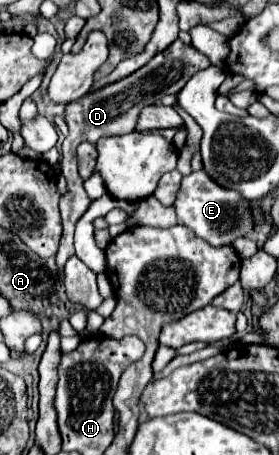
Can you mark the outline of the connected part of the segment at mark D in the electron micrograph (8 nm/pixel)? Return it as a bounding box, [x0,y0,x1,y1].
[55,39,211,269]

